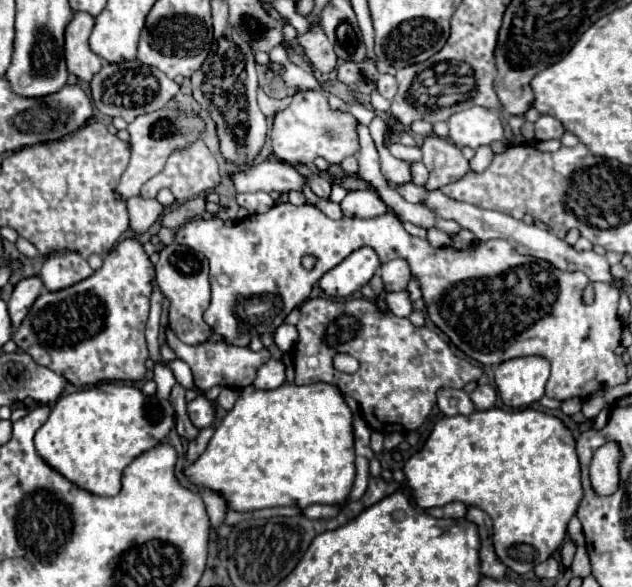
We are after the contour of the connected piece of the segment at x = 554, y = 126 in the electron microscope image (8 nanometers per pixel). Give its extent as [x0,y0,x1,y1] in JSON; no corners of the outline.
[535,116,565,142]

